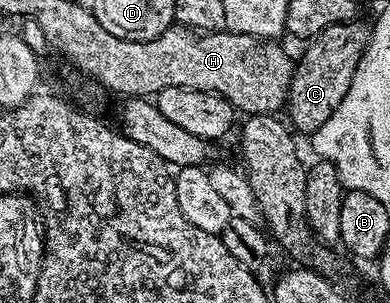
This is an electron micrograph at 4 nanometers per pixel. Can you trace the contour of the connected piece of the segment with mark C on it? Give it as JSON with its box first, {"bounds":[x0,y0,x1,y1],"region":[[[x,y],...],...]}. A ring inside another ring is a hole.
{"bounds":[285,19,372,135],"region":[[[354,19],[349,22],[339,22],[323,29],[304,46],[306,47],[303,59],[298,60],[292,72],[290,92],[287,95],[285,113],[290,126],[312,135],[331,115],[337,106],[345,99],[345,94],[352,85],[353,75],[357,71],[361,57],[371,40],[372,26]]]}

